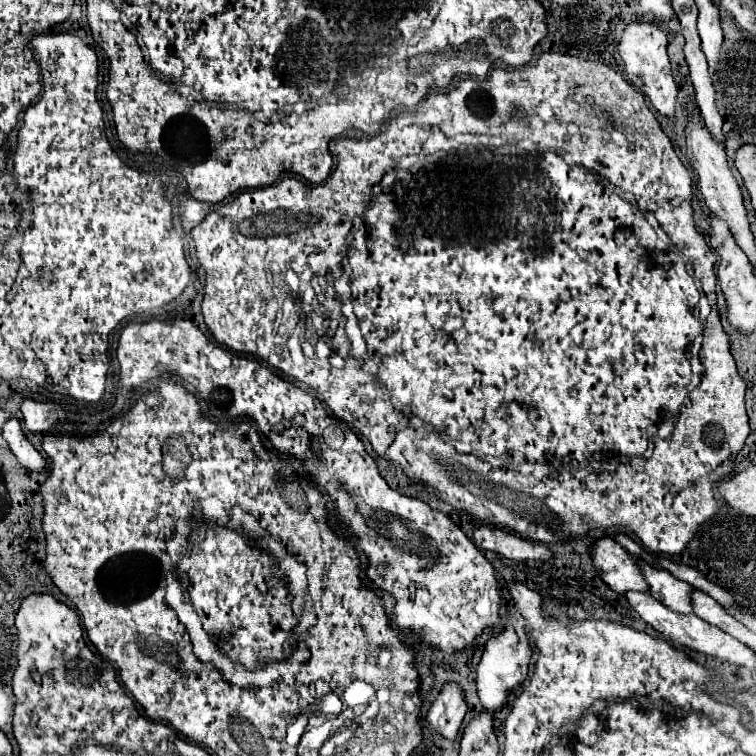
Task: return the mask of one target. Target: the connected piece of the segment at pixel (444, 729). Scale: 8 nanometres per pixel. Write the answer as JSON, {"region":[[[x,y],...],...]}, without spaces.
{"region":[[[448,682],[442,686],[438,698],[430,706],[428,722],[444,738],[454,740],[460,732],[466,712],[468,712],[468,704],[464,698],[464,690],[456,682]]]}

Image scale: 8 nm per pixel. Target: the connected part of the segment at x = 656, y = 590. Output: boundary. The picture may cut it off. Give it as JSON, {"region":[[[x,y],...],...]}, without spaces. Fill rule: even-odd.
{"region":[[[638,560],[638,566],[646,578],[646,584],[650,586],[650,594],[654,598],[658,598],[664,606],[668,606],[670,610],[676,610],[678,614],[690,614],[692,606],[690,606],[690,592],[692,586],[674,578],[672,574],[668,574],[668,570],[658,570],[650,564],[646,564],[644,560]]]}

